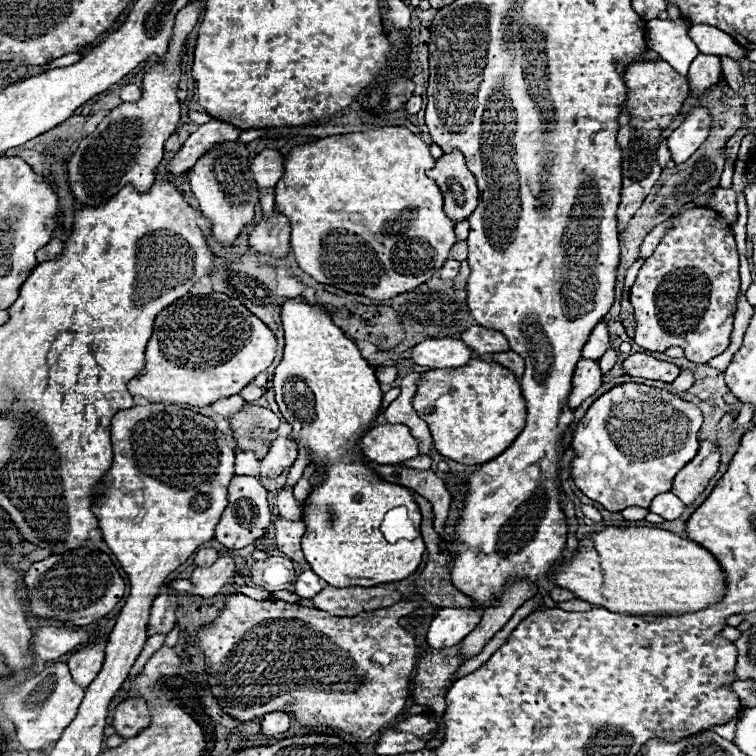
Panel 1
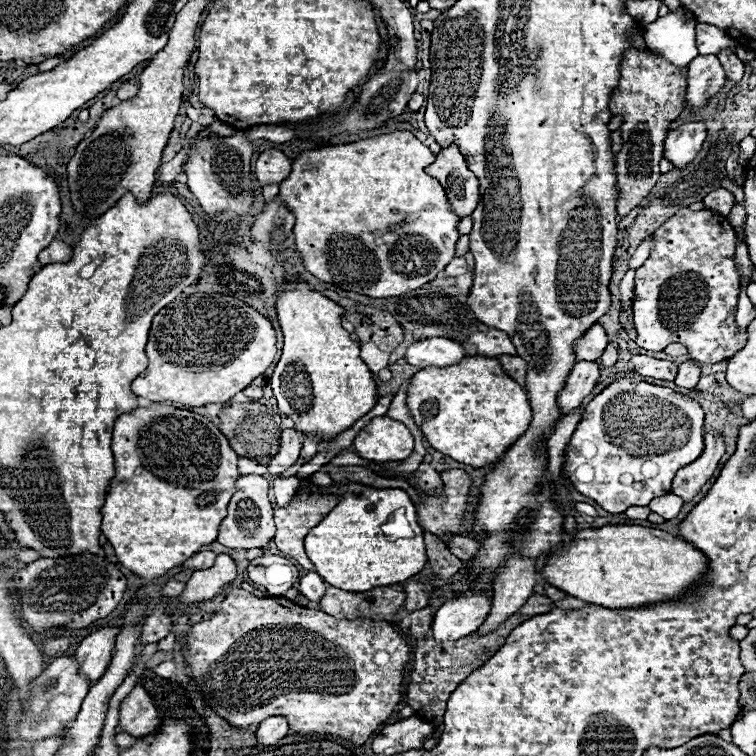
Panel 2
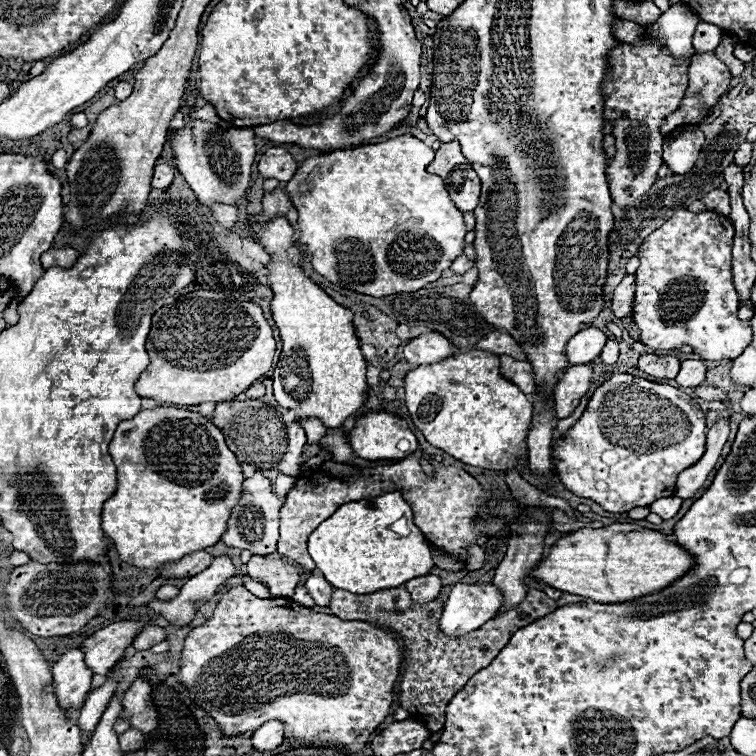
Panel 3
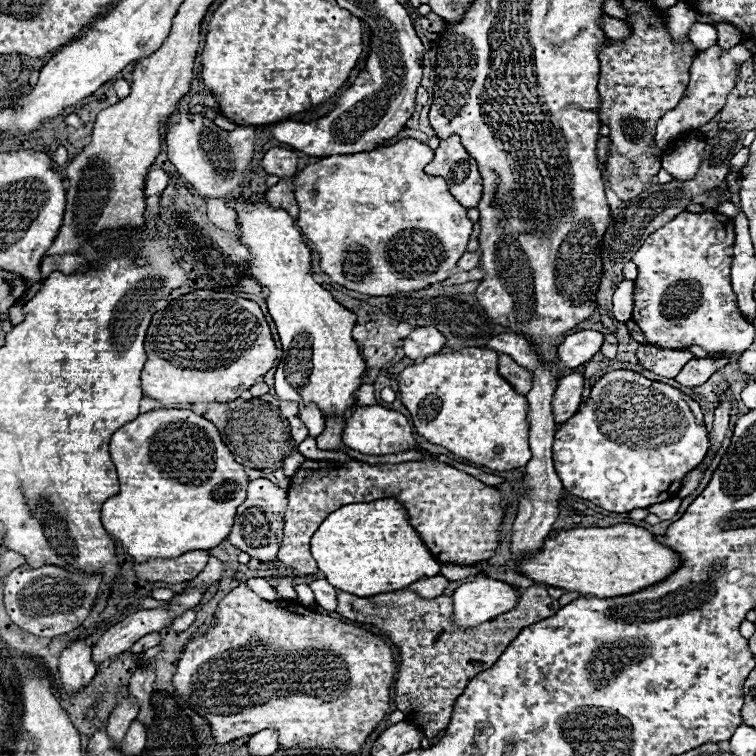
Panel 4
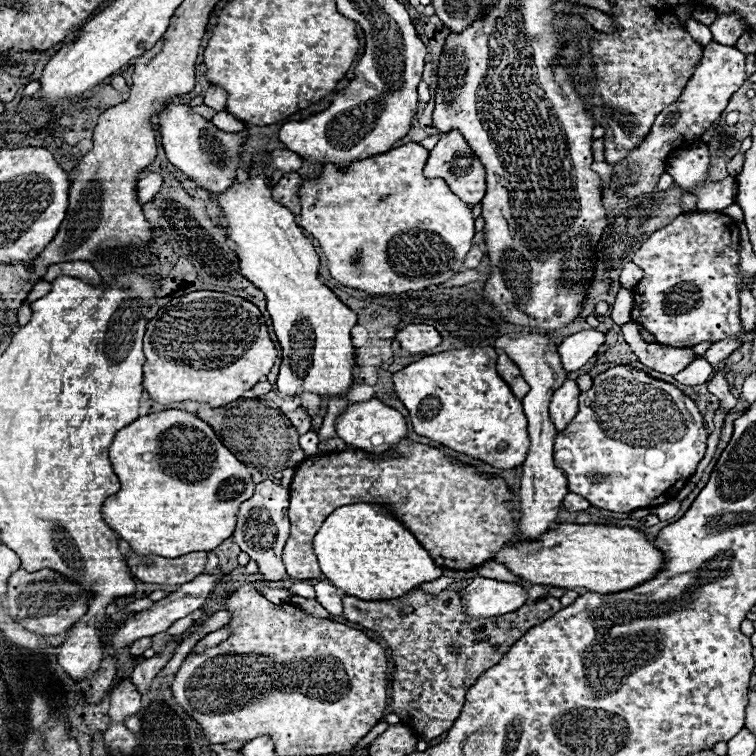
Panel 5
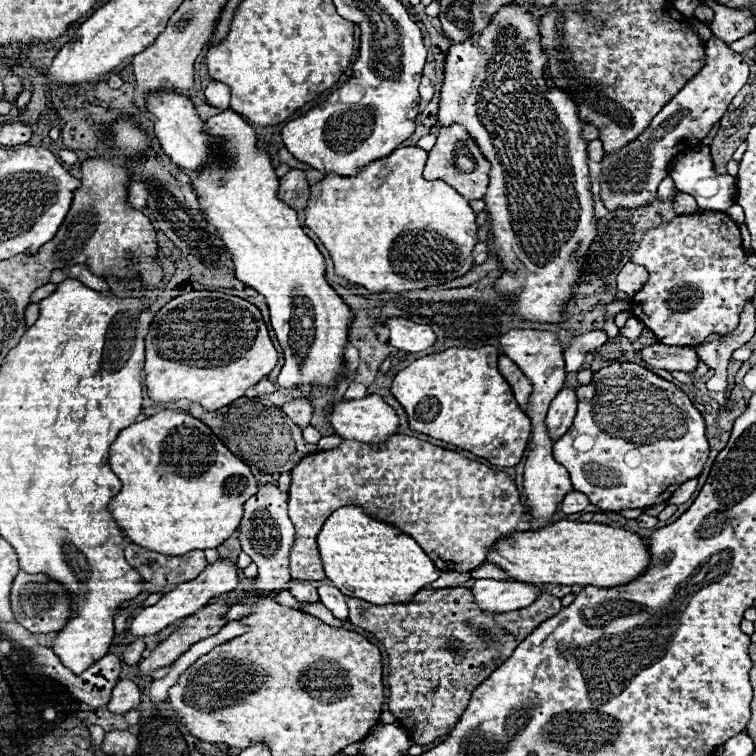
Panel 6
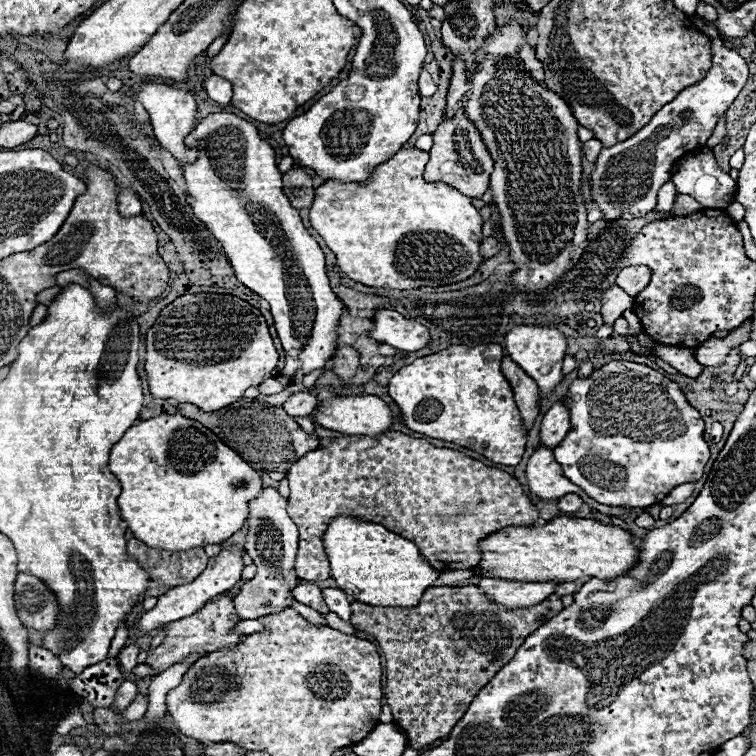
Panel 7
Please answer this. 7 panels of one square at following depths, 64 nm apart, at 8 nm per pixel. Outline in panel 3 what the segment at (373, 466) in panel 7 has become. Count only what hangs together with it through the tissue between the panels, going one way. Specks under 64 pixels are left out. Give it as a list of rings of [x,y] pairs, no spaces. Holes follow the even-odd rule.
[[[408,458],[400,460],[392,466],[376,466],[376,468],[364,468],[360,476],[338,480],[322,470],[302,472],[294,484],[294,488],[288,492],[284,506],[280,508],[280,538],[278,538],[278,552],[300,564],[304,570],[312,572],[316,566],[310,560],[310,554],[306,552],[306,540],[314,528],[338,504],[344,504],[346,500],[362,500],[366,496],[380,496],[380,492],[392,492],[400,490],[402,496],[408,500],[408,504],[414,510],[414,524],[424,532],[424,536],[440,550],[448,552],[450,556],[464,560],[468,544],[486,544],[486,536],[482,530],[474,524],[474,520],[480,514],[480,508],[488,502],[488,494],[482,490],[482,486],[463,469],[453,466],[444,466],[435,469],[432,476],[426,476],[420,468],[420,462],[414,462]]]

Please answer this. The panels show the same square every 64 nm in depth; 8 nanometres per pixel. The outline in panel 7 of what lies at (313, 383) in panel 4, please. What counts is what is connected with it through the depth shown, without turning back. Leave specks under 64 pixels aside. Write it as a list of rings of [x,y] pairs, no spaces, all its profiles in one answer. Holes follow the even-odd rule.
[[[230,112],[208,114],[198,124],[198,128],[194,128],[190,140],[186,142],[194,144],[196,140],[202,140],[202,144],[198,146],[202,148],[202,152],[198,152],[198,164],[182,166],[186,190],[190,196],[196,198],[196,202],[192,204],[194,214],[206,224],[206,228],[224,248],[236,272],[236,278],[270,304],[274,326],[286,352],[286,366],[280,376],[290,382],[298,374],[306,376],[314,370],[326,370],[338,346],[338,322],[344,304],[336,298],[328,284],[324,252],[304,228],[298,210],[282,194],[282,174],[276,168],[276,154],[272,146],[260,138],[258,130],[250,122]]]

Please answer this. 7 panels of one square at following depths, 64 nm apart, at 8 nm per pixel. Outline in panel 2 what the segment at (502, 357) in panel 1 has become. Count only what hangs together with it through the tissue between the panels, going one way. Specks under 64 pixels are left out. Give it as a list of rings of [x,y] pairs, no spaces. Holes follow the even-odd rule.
[[[502,354],[496,356],[496,360],[502,364],[502,368],[520,384],[524,386],[524,378],[526,378],[526,362],[520,356],[510,356],[510,354]]]

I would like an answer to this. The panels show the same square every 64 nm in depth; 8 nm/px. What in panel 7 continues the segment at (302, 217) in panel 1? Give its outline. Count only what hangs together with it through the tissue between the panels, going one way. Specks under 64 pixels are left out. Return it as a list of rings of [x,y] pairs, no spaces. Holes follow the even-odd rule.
[[[400,148],[390,160],[386,160],[384,164],[378,164],[366,182],[350,182],[348,184],[348,182],[338,182],[338,180],[324,180],[322,186],[314,188],[316,196],[314,196],[314,202],[310,208],[310,224],[322,236],[326,246],[336,254],[338,268],[344,274],[348,274],[348,278],[352,278],[354,282],[360,282],[360,284],[372,286],[372,288],[392,288],[392,290],[412,290],[412,288],[422,288],[422,286],[446,286],[446,284],[454,284],[454,282],[470,278],[478,270],[478,264],[482,264],[482,256],[480,256],[478,248],[482,242],[482,224],[484,222],[482,222],[478,210],[472,206],[470,198],[460,194],[456,188],[452,188],[444,182],[424,182],[422,172],[424,172],[426,162],[428,162],[428,152],[422,152],[418,148]]]

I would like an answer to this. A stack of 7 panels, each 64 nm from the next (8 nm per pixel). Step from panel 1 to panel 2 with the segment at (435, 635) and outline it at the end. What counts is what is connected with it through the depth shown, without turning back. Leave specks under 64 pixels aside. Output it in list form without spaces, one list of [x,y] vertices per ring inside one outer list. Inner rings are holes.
[[[474,592],[470,596],[454,596],[442,608],[438,608],[432,624],[436,642],[456,642],[470,636],[490,612],[492,596]]]

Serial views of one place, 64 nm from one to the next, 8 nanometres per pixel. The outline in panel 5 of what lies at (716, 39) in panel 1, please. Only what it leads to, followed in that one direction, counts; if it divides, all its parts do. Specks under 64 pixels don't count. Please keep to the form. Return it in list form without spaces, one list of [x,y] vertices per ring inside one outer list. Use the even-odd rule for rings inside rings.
[[[690,20],[690,22],[686,22],[686,30],[688,30],[688,34],[700,44],[700,46],[706,46],[706,44],[710,44],[714,38],[712,38],[712,32],[710,32],[710,28],[706,26],[706,24],[700,24],[700,22],[696,22],[696,20]]]

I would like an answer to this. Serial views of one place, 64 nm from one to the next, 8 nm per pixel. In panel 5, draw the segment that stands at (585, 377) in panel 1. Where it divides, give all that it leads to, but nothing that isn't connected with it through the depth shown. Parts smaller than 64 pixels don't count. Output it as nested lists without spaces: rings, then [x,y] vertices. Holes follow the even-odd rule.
[[[566,380],[554,392],[552,402],[550,402],[550,416],[552,416],[558,432],[562,432],[562,428],[566,428],[566,424],[570,424],[572,416],[576,416],[578,396],[580,396],[580,388],[578,388],[576,380]]]

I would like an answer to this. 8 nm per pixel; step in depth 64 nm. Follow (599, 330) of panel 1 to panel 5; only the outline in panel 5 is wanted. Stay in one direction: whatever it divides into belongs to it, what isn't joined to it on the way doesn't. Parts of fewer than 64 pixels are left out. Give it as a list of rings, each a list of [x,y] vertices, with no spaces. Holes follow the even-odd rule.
[[[582,330],[568,336],[558,346],[558,354],[564,370],[572,372],[582,368],[596,352],[600,352],[602,344],[604,344],[604,332],[598,330]]]

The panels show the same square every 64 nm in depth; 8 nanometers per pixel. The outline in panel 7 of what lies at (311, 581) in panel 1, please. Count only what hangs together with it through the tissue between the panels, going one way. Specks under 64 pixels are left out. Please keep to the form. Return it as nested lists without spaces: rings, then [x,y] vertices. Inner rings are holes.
[[[324,588],[322,596],[330,608],[330,612],[338,614],[342,620],[350,620],[352,610],[350,610],[350,600],[340,588]]]

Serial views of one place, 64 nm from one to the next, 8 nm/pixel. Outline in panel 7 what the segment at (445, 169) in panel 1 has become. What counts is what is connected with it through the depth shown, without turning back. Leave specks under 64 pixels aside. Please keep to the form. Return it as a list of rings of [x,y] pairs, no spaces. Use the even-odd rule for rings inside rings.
[[[458,110],[454,118],[442,120],[438,130],[432,136],[434,136],[434,146],[430,150],[430,160],[424,170],[424,180],[426,182],[446,182],[470,198],[482,198],[482,194],[488,190],[488,180],[490,180],[494,162],[490,160],[490,154],[486,152],[486,146],[482,144],[478,130],[470,124],[470,120],[466,120],[466,116],[462,116],[462,110]],[[446,160],[452,160],[454,166],[452,166],[452,172],[442,174],[440,166]]]

